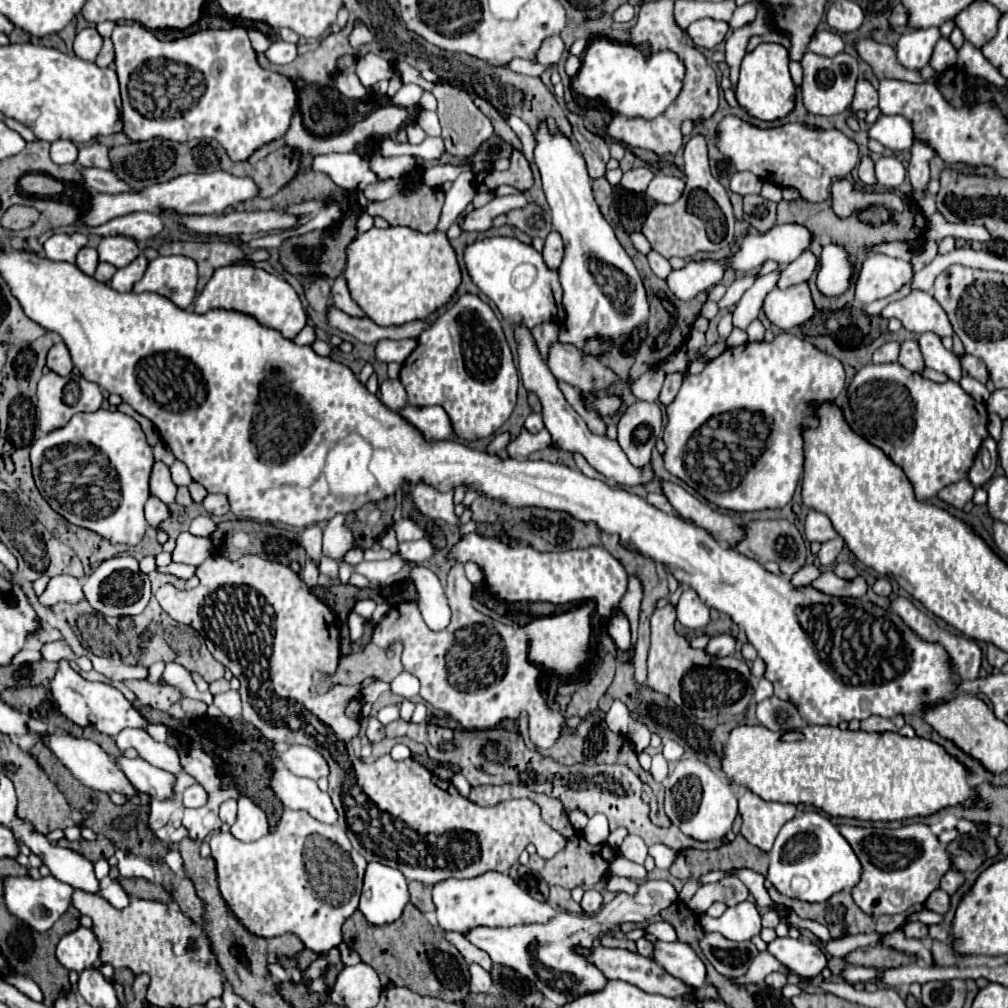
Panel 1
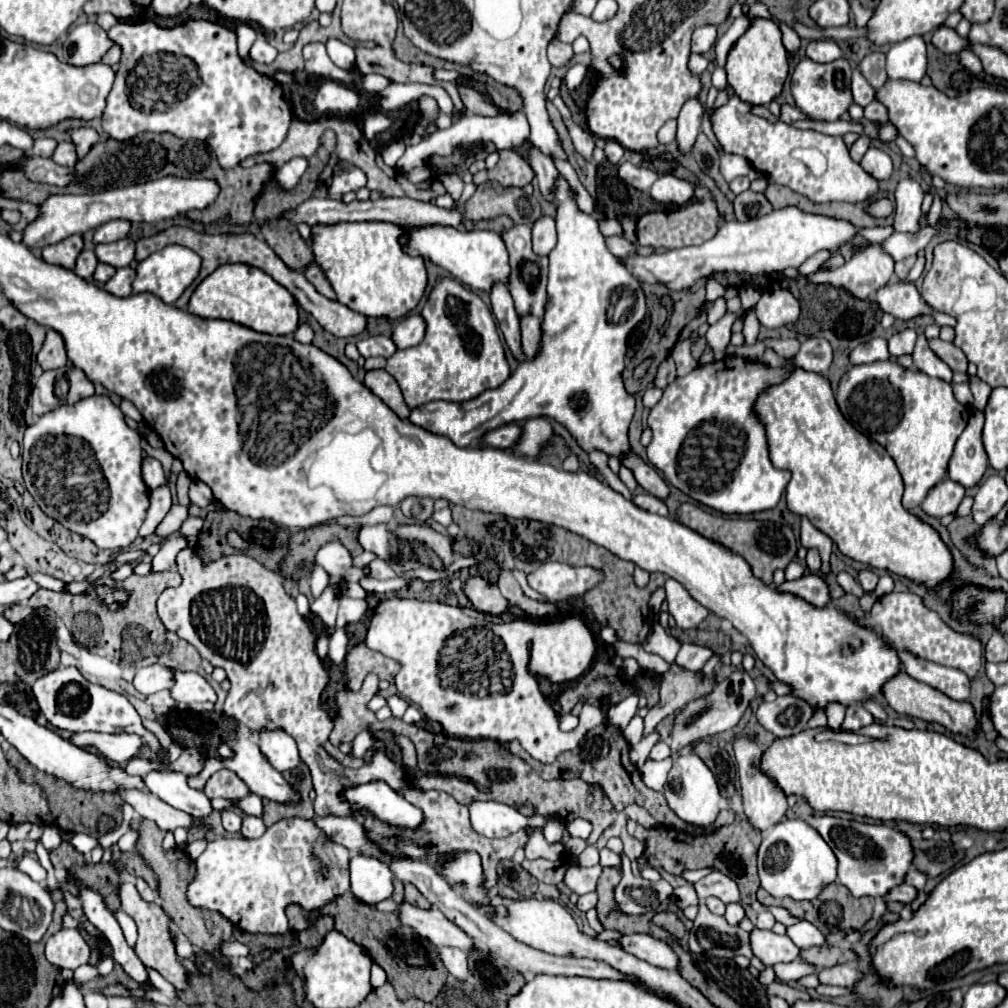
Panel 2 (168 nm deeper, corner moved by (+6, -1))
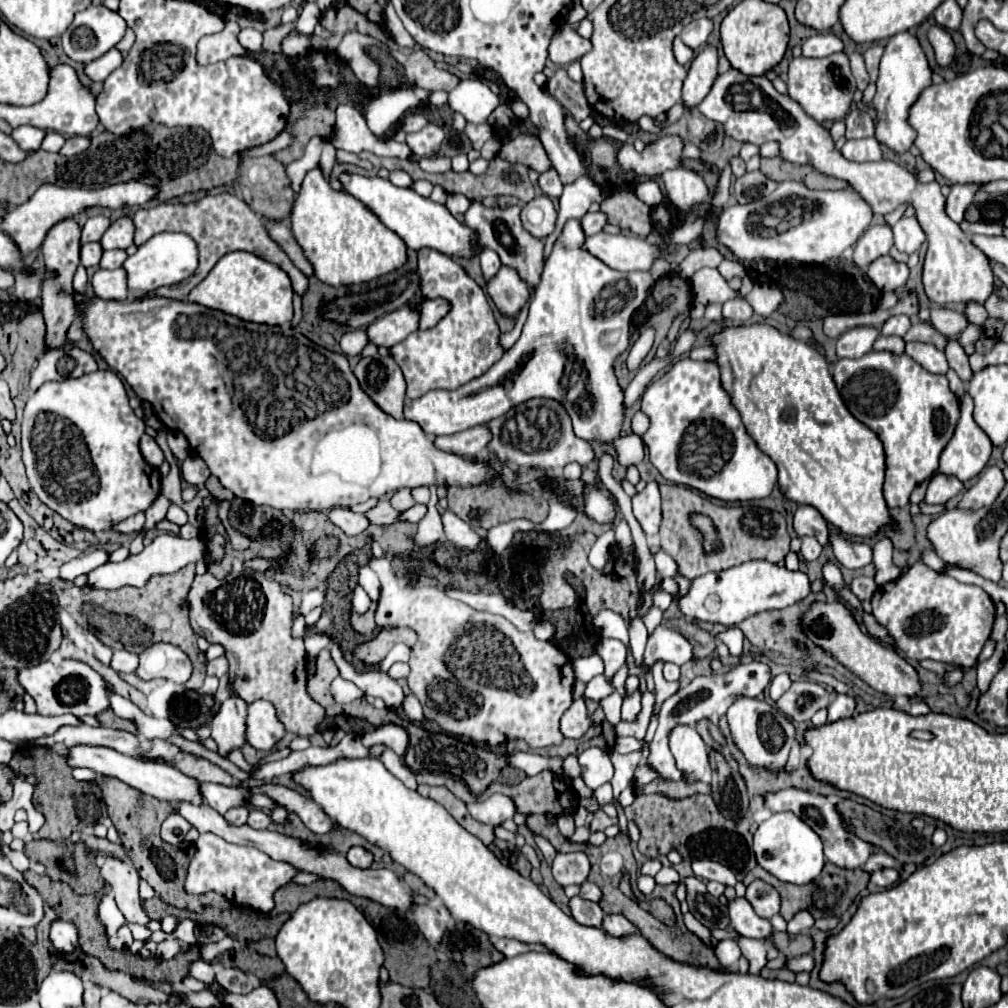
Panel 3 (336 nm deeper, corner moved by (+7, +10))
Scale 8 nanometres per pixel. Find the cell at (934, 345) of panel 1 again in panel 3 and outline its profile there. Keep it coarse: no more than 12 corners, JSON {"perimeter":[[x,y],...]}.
{"perimeter":[[907,342],[905,354],[931,374],[949,370],[933,344]]}

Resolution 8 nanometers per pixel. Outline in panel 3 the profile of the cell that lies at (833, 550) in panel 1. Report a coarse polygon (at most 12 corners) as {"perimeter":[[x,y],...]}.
{"perimeter":[[813,536],[801,538],[801,554],[813,562],[821,554],[821,544]]}

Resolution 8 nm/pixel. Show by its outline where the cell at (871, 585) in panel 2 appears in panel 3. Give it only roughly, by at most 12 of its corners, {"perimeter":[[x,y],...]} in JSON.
{"perimeter":[[839,532],[829,536],[835,558],[845,568],[863,568],[873,552]]}

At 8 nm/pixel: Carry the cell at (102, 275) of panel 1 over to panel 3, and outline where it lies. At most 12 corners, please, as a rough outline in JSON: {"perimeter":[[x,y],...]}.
{"perimeter":[[125,250],[103,252],[99,266],[113,270],[127,260]]}

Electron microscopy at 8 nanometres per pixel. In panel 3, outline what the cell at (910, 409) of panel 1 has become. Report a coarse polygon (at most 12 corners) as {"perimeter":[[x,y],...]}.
{"perimeter":[[907,354],[841,358],[849,412],[883,442],[887,508],[937,472],[959,420]]}

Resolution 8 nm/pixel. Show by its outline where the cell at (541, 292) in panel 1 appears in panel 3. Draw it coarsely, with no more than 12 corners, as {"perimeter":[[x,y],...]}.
{"perimeter":[[379,176],[339,182],[413,250],[471,258],[475,234],[443,204]]}

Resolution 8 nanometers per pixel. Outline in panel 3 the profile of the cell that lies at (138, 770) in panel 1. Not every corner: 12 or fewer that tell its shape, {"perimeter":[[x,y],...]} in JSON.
{"perimeter":[[203,782],[203,798],[219,814],[249,806],[249,788]]}

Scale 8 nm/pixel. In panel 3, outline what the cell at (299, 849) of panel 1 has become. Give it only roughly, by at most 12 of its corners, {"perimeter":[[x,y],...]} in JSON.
{"perimeter":[[201,834],[185,890],[273,910],[295,868]]}

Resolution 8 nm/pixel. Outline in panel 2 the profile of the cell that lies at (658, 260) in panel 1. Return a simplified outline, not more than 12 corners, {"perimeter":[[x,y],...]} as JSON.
{"perimeter":[[606,237],[608,249],[620,259],[636,255],[624,237]]}

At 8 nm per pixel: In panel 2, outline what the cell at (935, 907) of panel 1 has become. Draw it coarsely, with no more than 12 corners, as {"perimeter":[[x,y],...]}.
{"perimeter":[[912,885],[896,887],[886,901],[912,903],[918,889]]}

